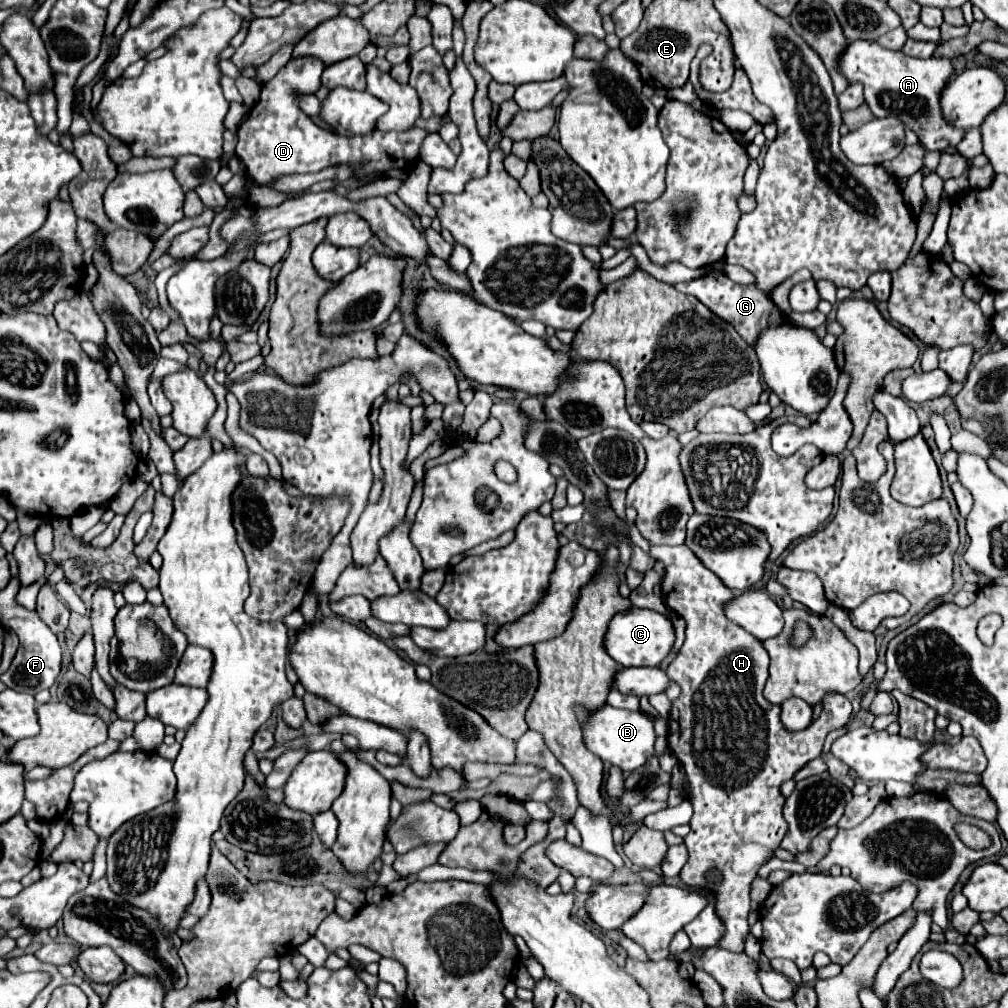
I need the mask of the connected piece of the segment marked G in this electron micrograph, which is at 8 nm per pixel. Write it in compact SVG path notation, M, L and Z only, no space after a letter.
M709 270L707 274L691 280L691 282L681 282L675 284L675 288L683 294L691 294L695 296L699 302L703 302L713 314L717 314L719 318L723 318L725 322L733 324L735 330L745 338L745 342L749 342L751 346L757 344L759 336L763 330L773 328L773 326L783 326L785 320L789 320L777 306L775 302L769 298L769 294L765 294L765 290L757 288L757 284L749 284L749 286L741 286L733 280L727 278L727 274L723 270Z

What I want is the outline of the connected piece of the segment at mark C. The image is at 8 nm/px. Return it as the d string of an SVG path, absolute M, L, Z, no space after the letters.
M631 608L625 610L609 622L609 630L605 632L605 652L619 664L619 666L657 666L671 650L675 642L675 630L673 624L659 612L643 610L643 608Z

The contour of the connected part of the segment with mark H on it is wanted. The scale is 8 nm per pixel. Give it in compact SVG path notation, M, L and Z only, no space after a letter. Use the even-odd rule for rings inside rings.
M651 546L651 556L653 556L653 560L659 560L659 562L665 564L665 576L663 576L663 582L661 582L661 590L663 590L663 596L665 596L665 604L667 604L677 616L681 616L681 618L685 620L685 624L687 624L687 628L685 628L685 636L687 636L687 638L685 638L685 642L683 642L683 646L681 646L681 650L679 650L679 656L677 656L677 658L669 664L669 668L667 668L667 676L669 676L671 680L675 680L675 682L681 686L681 694L679 694L677 700L673 700L671 714L669 714L669 738L667 738L667 744L669 744L669 750L675 754L675 758L681 762L681 766L683 766L683 770L685 770L685 774L687 774L687 782L689 782L689 796L687 796L687 800L689 800L691 806L693 806L693 818L691 818L691 822L689 822L691 832L685 836L685 846L687 846L687 850L689 850L689 860L687 860L687 864L683 866L679 878L681 878L681 882L683 882L687 888L693 888L693 890L701 890L701 888L709 888L709 886L715 888L715 890L711 892L713 898L715 898L715 912L717 912L717 916L721 918L721 922L723 922L723 926L725 926L725 934L719 938L719 944L717 944L717 946L723 948L723 950L735 952L735 954L743 954L743 950L745 950L745 938L747 938L747 934L749 934L749 924L747 924L747 912L749 912L749 884L751 884L753 878L757 876L757 870L759 870L769 858L773 858L773 850L781 844L781 840L783 840L783 836L785 836L785 832L787 832L787 822L783 820L783 814L781 814L783 804L785 804L785 796L781 794L781 784L787 782L787 780L791 780L791 778L793 778L793 776L795 776L809 760L813 760L813 758L817 758L817 756L821 754L821 750L823 750L823 740L825 740L825 736L827 736L831 730L841 728L841 726L845 726L845 724L849 722L849 716L851 716L851 702L849 702L843 694L824 696L823 712L821 712L821 716L819 716L817 720L813 720L805 730L789 732L789 730L781 724L781 708L779 708L777 704L771 704L771 702L767 702L767 700L763 698L763 686L765 686L765 680L767 680L767 676L769 676L769 654L765 652L765 648L761 646L761 642L759 642L757 638L753 638L749 632L741 630L741 626L729 622L729 620L725 618L725 614L723 614L723 602L725 602L727 598L731 598L733 592L731 592L729 588L725 588L725 584L723 584L711 570L707 570L707 568L701 564L701 560L699 560L687 546ZM711 868L721 870L723 880L721 880L719 884L705 884L705 876L703 876L703 874L705 874L705 870L711 870Z

